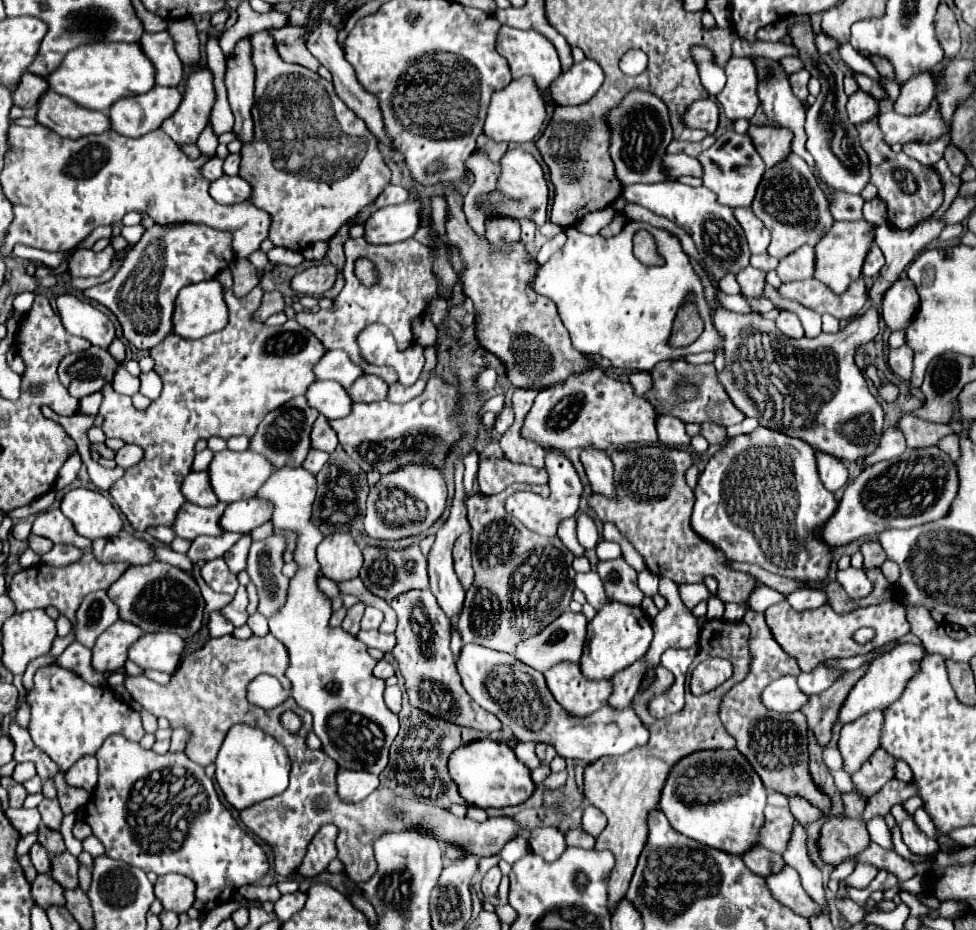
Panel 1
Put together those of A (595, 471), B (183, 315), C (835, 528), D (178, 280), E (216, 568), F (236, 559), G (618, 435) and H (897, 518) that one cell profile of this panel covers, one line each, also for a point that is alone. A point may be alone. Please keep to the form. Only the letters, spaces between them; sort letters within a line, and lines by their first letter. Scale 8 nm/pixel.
A
B
C H
D
E
F
G

